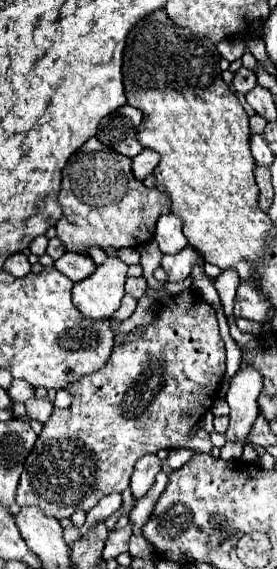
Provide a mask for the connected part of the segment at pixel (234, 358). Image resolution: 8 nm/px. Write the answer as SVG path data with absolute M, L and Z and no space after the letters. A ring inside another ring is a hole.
M224 312L218 314L218 320L220 320L220 334L222 334L222 340L226 344L226 352L228 352L228 364L226 364L226 378L230 380L230 376L238 370L240 366L240 360L242 360L242 350L240 346L234 342L234 338L230 336L228 332L228 320L224 316Z

